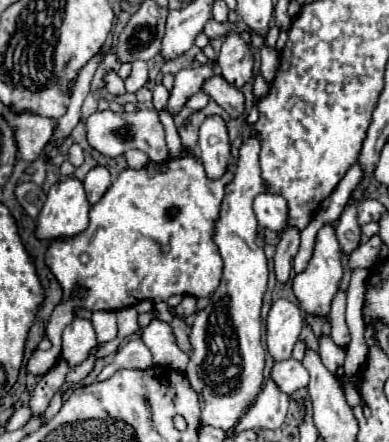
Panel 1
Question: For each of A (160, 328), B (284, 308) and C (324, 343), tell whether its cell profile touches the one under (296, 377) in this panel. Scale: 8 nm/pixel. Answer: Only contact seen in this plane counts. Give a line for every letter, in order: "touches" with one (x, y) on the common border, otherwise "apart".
A: apart
B: touches (284, 359)
C: apart

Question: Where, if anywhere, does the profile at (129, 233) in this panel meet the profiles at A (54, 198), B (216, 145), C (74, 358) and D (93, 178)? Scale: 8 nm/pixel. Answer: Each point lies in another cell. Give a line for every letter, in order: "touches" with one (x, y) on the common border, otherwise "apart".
A: touches (78, 233)
B: touches (207, 174)
C: touches (62, 337)
D: touches (103, 194)

